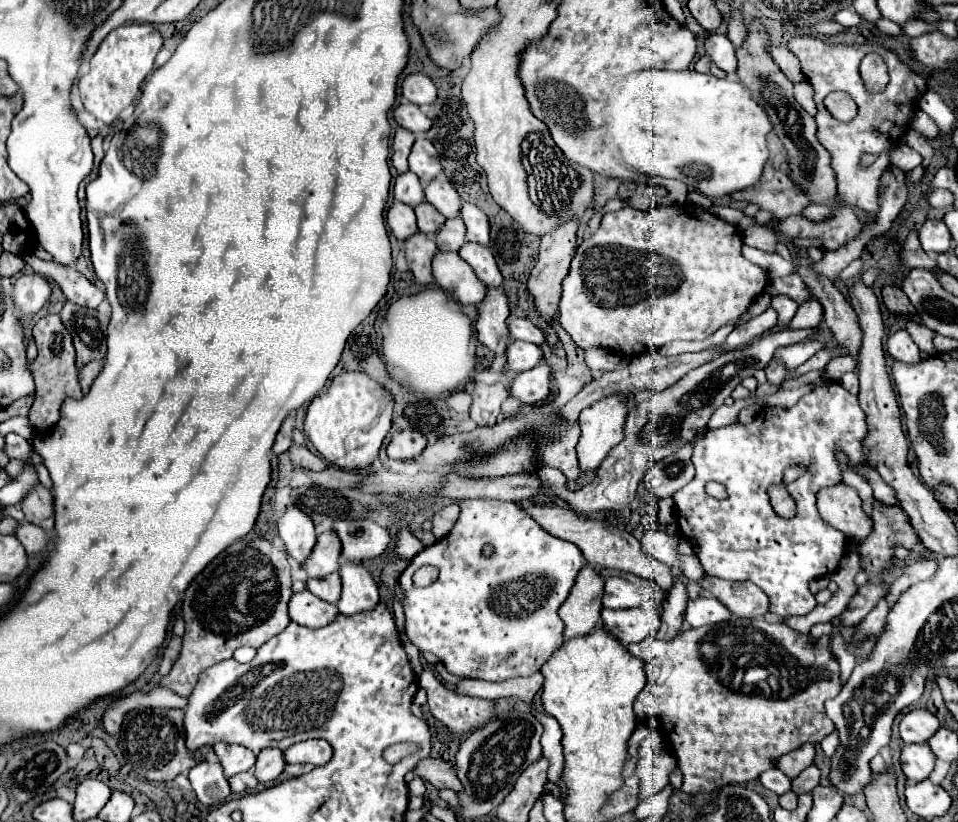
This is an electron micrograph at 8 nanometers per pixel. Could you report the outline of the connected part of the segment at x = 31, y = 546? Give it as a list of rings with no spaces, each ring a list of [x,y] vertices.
[[[27,521],[19,523],[19,527],[15,529],[15,537],[23,543],[23,547],[25,547],[25,551],[27,551],[29,555],[43,551],[43,549],[47,547],[47,543],[49,543],[47,533],[45,533],[43,529],[27,523]]]

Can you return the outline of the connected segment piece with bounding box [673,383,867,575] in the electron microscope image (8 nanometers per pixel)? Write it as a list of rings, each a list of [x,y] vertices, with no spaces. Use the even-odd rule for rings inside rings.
[[[831,383],[829,387],[821,387],[809,395],[803,395],[789,409],[765,407],[747,425],[731,423],[727,427],[711,429],[701,439],[697,439],[697,443],[693,447],[693,457],[691,457],[695,463],[697,475],[691,483],[687,483],[683,489],[679,489],[673,495],[673,501],[679,511],[677,523],[679,523],[681,535],[697,545],[697,559],[699,559],[703,571],[707,575],[723,575],[723,567],[727,567],[727,563],[723,563],[723,555],[727,555],[727,551],[763,551],[763,547],[771,547],[771,543],[775,543],[775,547],[791,547],[791,543],[819,543],[819,547],[823,547],[823,559],[827,559],[827,555],[831,555],[831,567],[835,567],[835,559],[839,559],[839,555],[843,555],[847,539],[841,531],[837,531],[821,521],[821,517],[815,509],[815,493],[825,485],[835,485],[841,481],[841,469],[835,459],[837,447],[841,447],[849,455],[849,469],[853,469],[857,463],[865,463],[863,445],[861,445],[861,439],[865,435],[867,435],[865,413],[861,411],[857,397],[851,395],[849,391],[845,391],[839,383]],[[793,463],[807,463],[809,473],[805,473],[803,477],[799,477],[787,485],[789,493],[797,501],[797,517],[787,521],[787,519],[775,515],[773,507],[769,505],[767,487],[773,483],[781,483],[783,471]],[[709,481],[723,483],[727,489],[727,497],[715,499],[715,497],[707,495],[705,485]]]

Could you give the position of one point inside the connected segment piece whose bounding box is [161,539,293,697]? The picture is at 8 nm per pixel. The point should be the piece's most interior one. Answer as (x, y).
(240, 598)

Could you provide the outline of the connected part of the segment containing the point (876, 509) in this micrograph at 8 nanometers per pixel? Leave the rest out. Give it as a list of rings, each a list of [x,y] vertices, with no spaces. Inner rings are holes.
[[[873,501],[871,521],[875,523],[875,531],[871,535],[867,535],[867,539],[859,541],[861,567],[867,573],[869,583],[879,583],[879,579],[885,579],[885,575],[893,569],[895,547],[899,547],[899,545],[917,553],[921,559],[929,559],[929,551],[923,547],[923,543],[919,543],[919,535],[915,535],[915,531],[911,531],[911,523],[907,523],[907,513],[901,511],[899,505],[885,505],[881,501]]]

